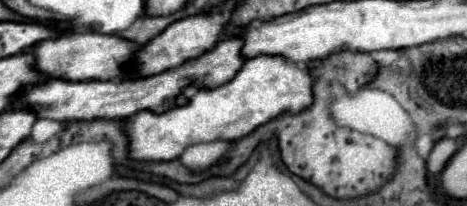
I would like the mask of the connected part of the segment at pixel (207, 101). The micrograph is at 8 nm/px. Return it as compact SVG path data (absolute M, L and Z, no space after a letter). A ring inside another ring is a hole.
M260 54L248 58L234 80L216 88L200 88L186 106L176 106L162 114L138 112L122 120L122 130L128 138L128 156L140 162L168 162L180 158L188 146L200 142L234 142L284 112L298 114L310 108L314 102L312 84L312 68L294 64L284 56Z

